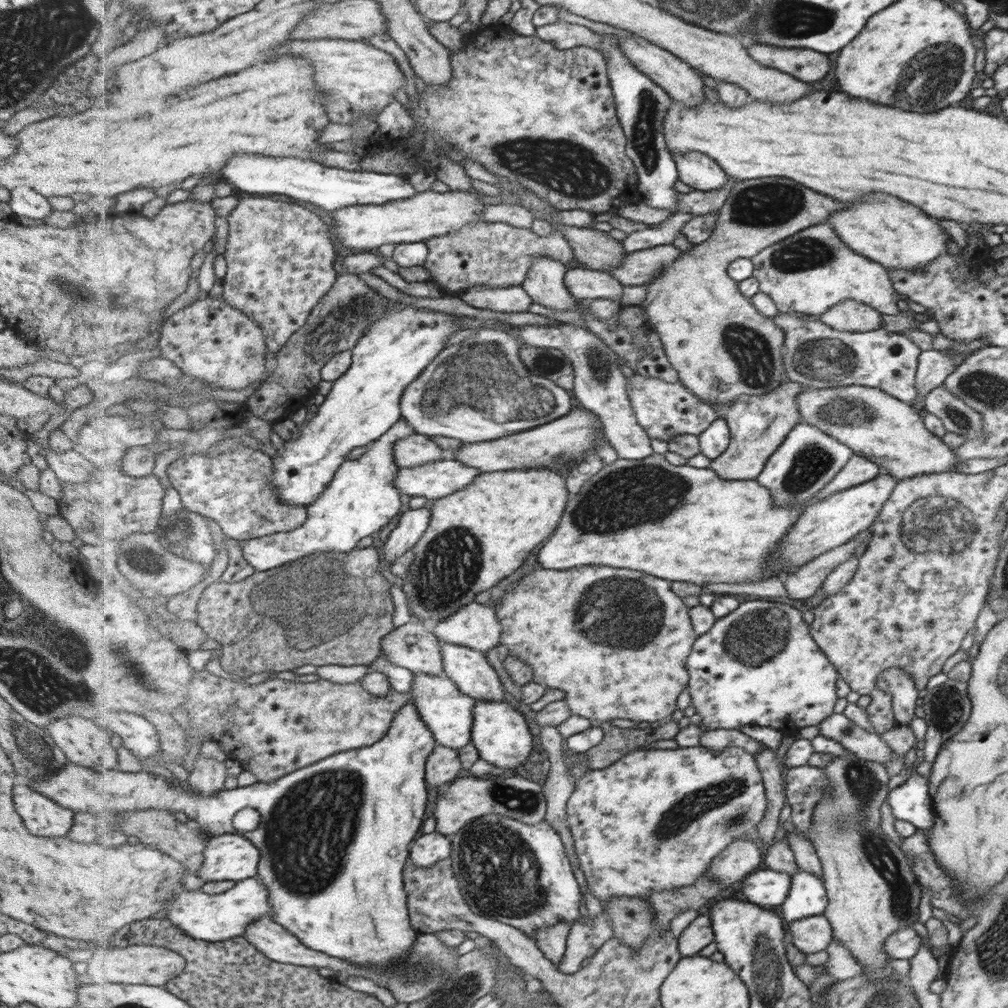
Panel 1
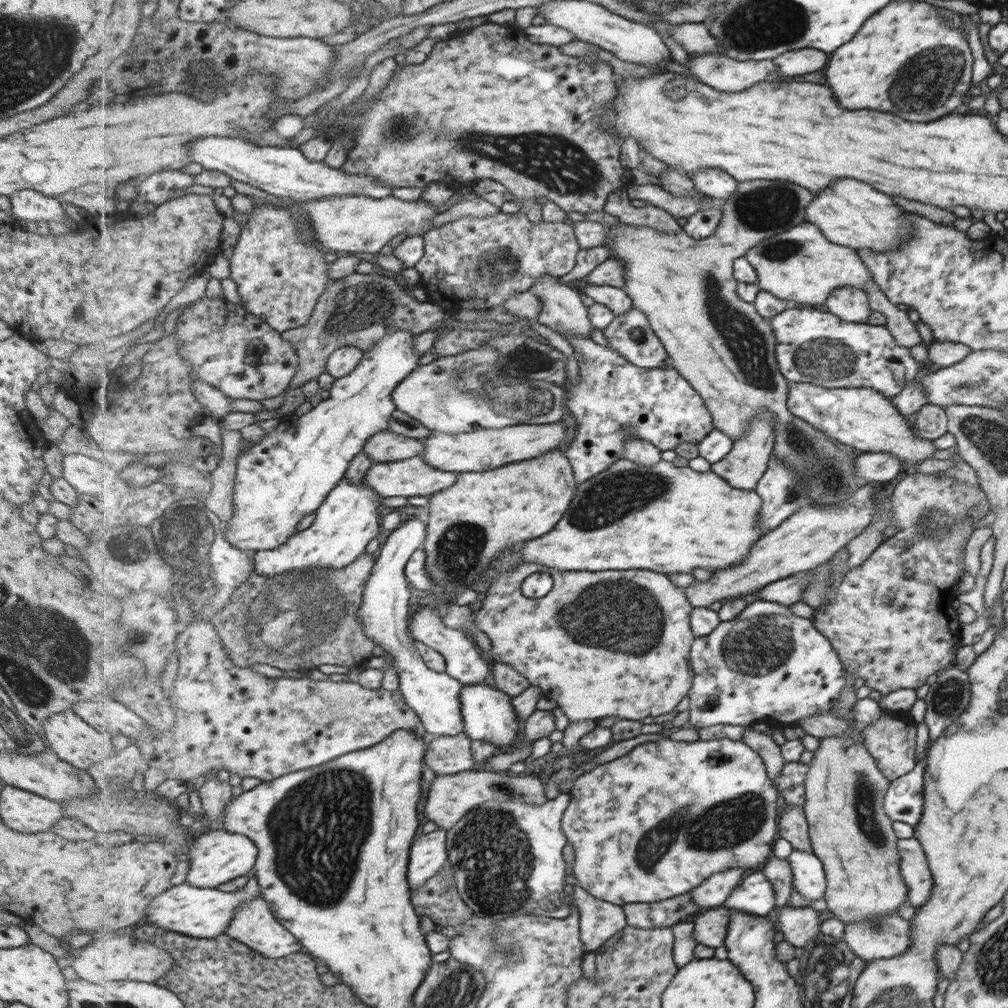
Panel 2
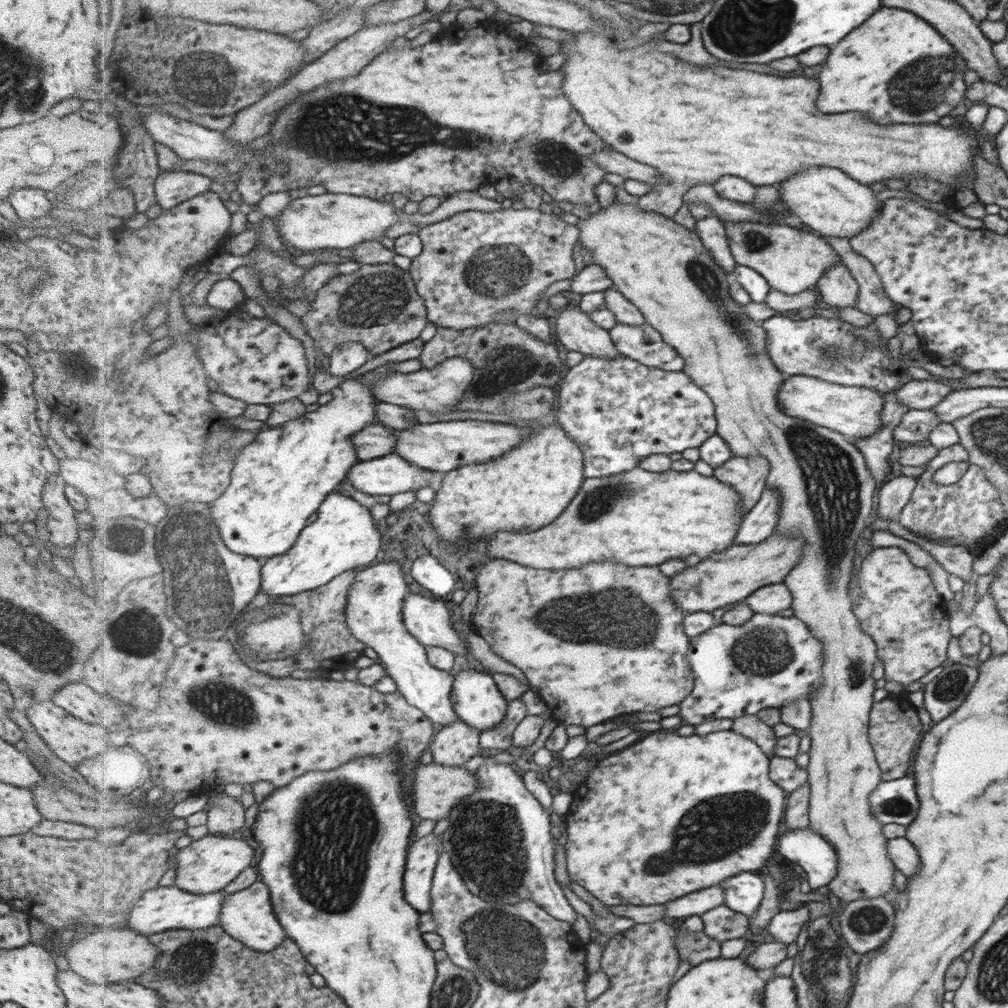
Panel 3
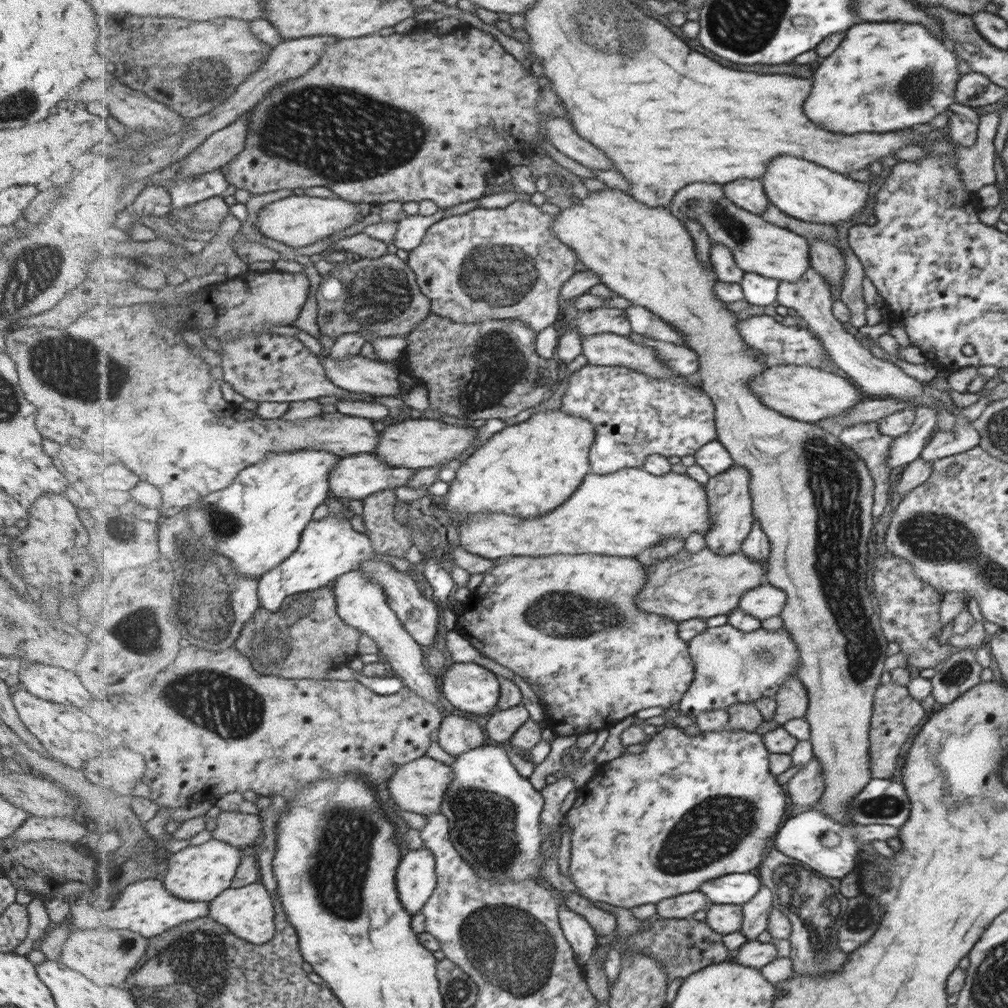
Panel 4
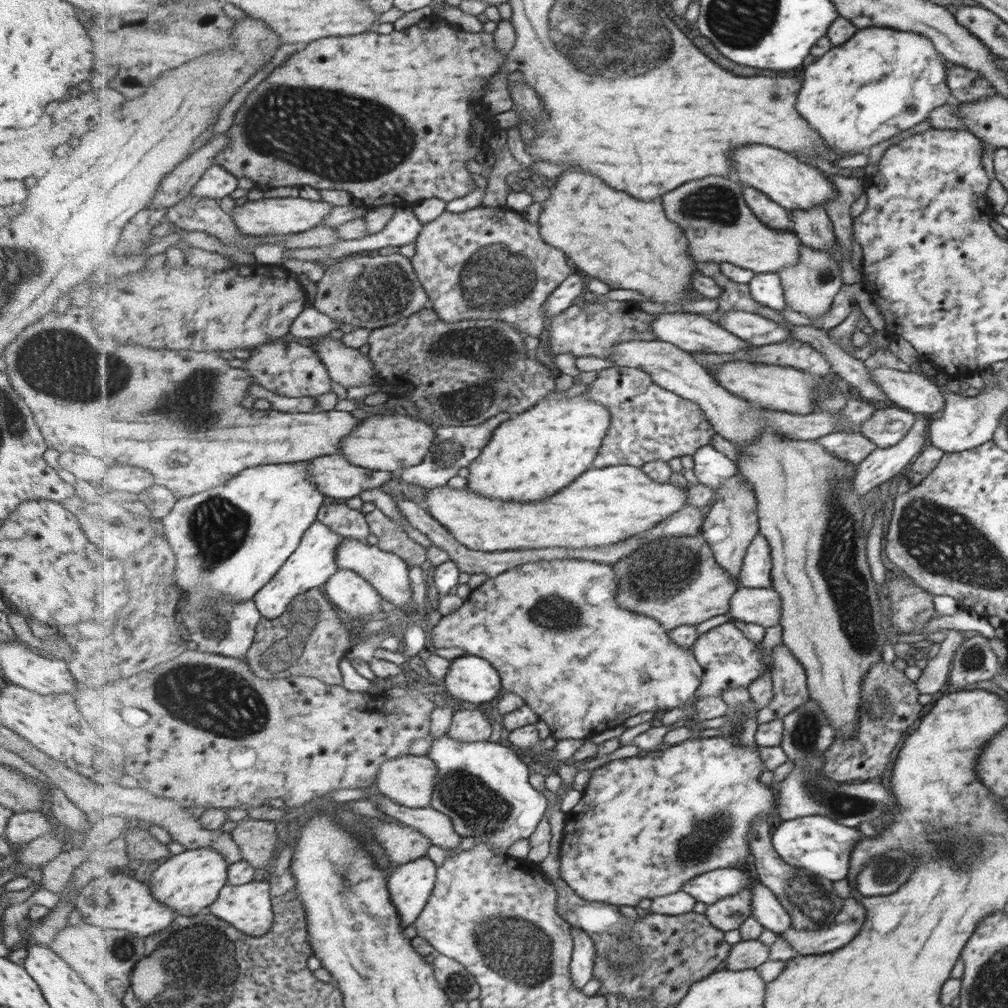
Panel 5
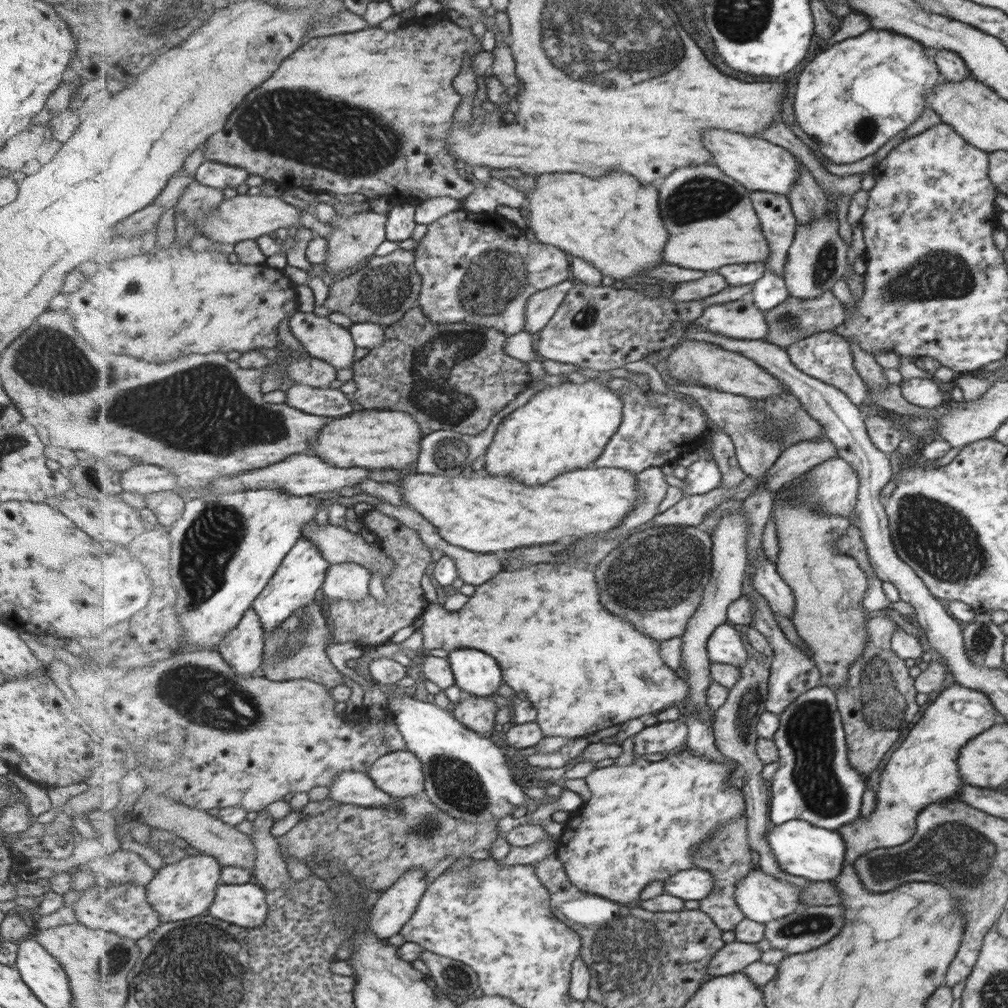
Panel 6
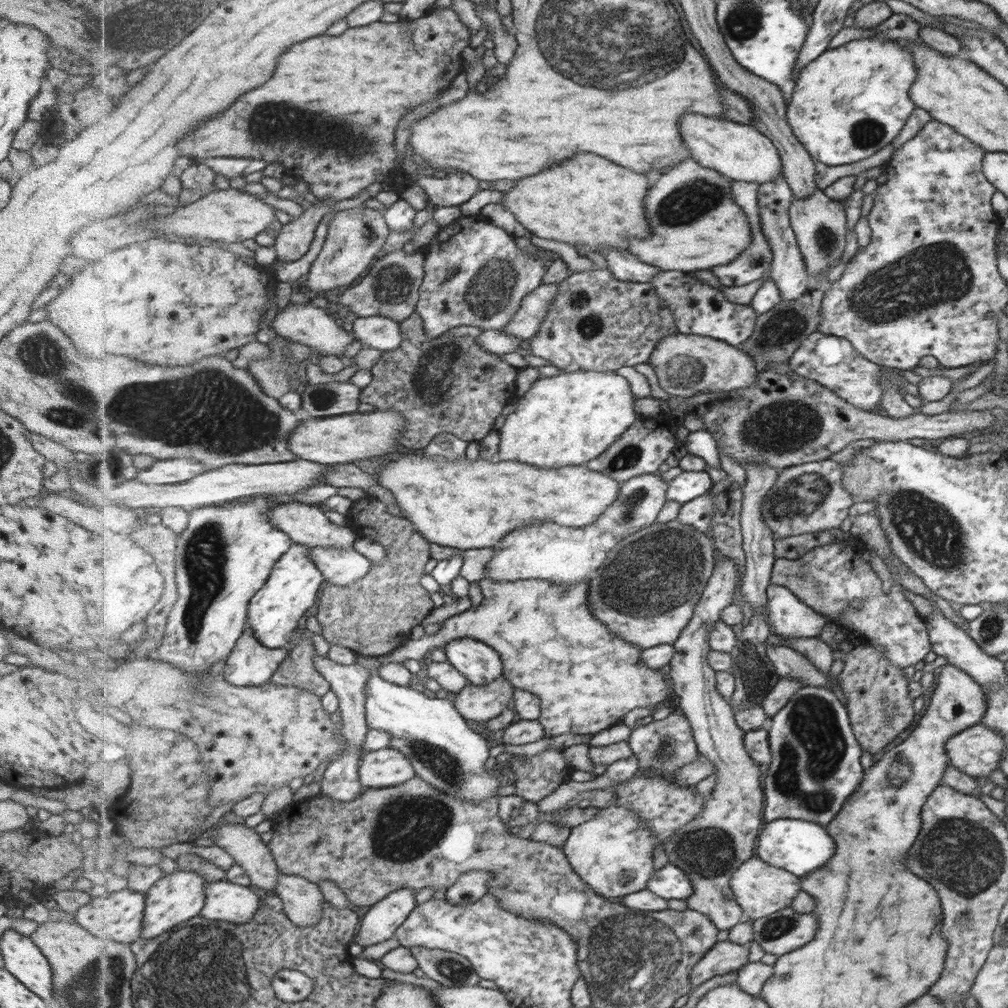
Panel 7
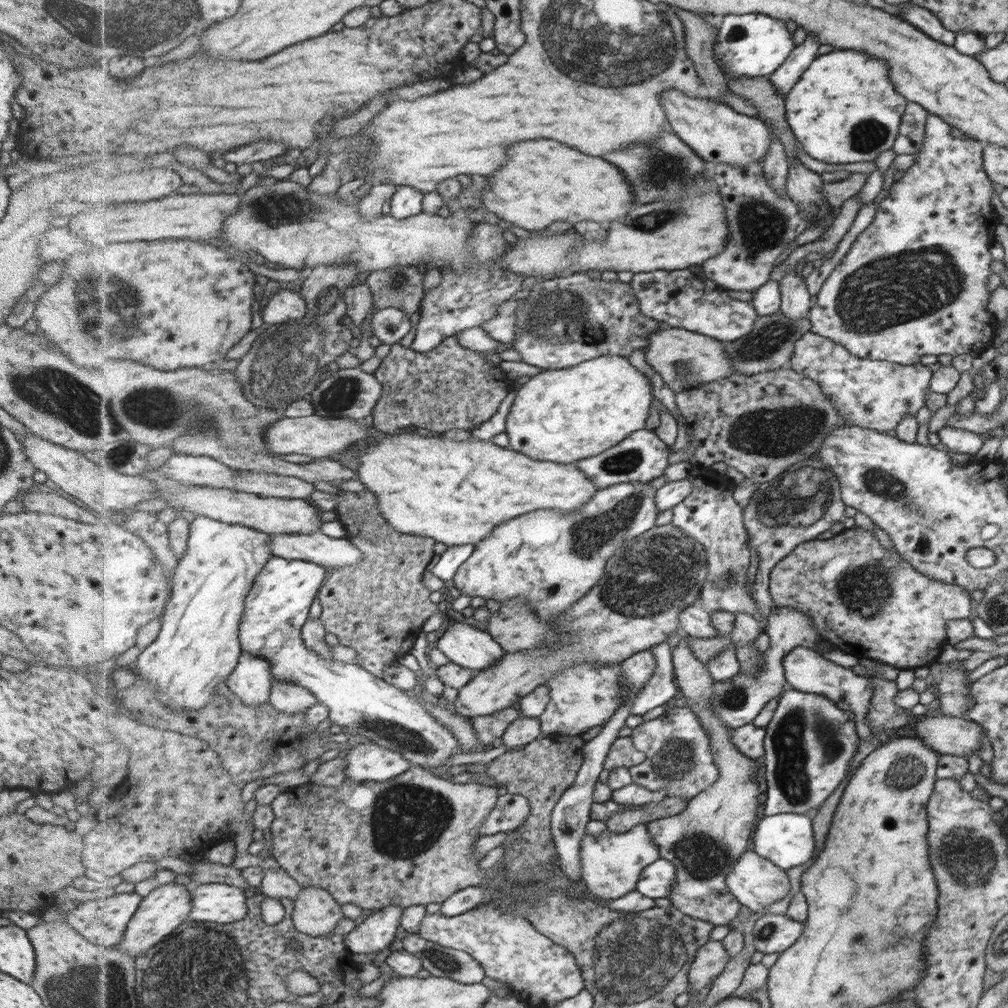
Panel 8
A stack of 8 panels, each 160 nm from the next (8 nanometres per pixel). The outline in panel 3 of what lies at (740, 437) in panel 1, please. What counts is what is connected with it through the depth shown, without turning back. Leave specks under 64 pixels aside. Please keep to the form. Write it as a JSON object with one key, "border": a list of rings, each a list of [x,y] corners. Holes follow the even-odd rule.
{"border":[[[761,455],[752,456],[753,458],[741,457],[733,456],[729,462],[714,469],[714,477],[730,484],[743,497],[740,509],[745,518],[746,514],[762,498],[769,469]]]}

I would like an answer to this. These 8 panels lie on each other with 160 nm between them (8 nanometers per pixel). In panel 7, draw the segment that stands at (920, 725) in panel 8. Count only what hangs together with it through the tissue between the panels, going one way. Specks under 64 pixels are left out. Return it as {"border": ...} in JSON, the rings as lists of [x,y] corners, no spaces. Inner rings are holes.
{"border":[[[979,723],[951,737],[945,747],[949,763],[977,779],[1000,768],[1005,744],[1001,734]]]}

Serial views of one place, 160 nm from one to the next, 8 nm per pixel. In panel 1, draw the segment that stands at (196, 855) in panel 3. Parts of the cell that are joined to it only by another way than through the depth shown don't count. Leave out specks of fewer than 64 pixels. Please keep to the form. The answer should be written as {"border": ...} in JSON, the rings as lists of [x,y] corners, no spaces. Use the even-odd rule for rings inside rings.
{"border":[[[238,834],[215,835],[208,838],[204,851],[206,862],[197,876],[204,882],[239,881],[258,877],[262,852],[254,841]]]}

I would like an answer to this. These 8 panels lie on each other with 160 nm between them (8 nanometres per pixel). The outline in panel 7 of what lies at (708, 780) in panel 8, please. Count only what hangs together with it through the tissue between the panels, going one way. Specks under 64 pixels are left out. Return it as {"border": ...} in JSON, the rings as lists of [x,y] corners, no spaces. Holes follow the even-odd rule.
{"border":[[[671,714],[667,718],[652,720],[632,731],[629,745],[640,760],[640,770],[650,775],[673,776],[685,764],[694,762],[700,754],[690,720],[683,714]]]}

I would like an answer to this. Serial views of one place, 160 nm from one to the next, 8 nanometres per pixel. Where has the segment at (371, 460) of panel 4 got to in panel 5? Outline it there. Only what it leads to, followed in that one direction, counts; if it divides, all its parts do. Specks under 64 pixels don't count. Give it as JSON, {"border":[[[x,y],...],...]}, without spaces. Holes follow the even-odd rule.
{"border":[[[342,454],[320,456],[305,461],[310,467],[312,481],[331,498],[355,498],[365,490],[379,488],[399,476],[396,472],[375,471],[355,465]]]}

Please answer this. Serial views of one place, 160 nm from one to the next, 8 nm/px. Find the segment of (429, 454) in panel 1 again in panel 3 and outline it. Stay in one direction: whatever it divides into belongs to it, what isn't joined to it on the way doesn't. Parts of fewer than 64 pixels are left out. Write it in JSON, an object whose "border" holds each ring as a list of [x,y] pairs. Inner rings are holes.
{"border":[[[370,424],[352,438],[359,461],[369,461],[396,452],[398,434],[385,425]]]}

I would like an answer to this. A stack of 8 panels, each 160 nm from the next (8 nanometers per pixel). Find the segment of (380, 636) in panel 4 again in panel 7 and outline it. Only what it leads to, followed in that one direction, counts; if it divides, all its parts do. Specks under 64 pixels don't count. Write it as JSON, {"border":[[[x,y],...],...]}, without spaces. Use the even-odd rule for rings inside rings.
{"border":[[[330,546],[310,547],[310,555],[322,569],[330,584],[351,586],[366,578],[372,569],[372,562],[352,548],[330,548]]]}

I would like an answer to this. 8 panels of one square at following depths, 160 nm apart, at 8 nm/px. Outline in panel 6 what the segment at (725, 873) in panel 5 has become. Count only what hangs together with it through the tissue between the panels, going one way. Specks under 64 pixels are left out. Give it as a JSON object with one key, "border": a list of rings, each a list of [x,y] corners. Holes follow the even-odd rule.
{"border":[[[699,867],[691,870],[676,872],[675,876],[667,879],[663,890],[667,894],[688,900],[703,900],[707,898],[715,888],[716,878],[710,870]]]}

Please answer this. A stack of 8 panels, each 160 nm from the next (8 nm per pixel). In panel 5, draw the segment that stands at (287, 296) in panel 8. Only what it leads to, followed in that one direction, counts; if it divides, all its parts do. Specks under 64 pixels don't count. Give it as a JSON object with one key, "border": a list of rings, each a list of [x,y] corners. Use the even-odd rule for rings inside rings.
{"border":[[[328,336],[319,339],[323,340],[319,341],[316,351],[326,364],[333,382],[345,389],[374,382],[375,368],[367,355],[363,356],[357,348],[347,346],[342,339],[331,339]]]}

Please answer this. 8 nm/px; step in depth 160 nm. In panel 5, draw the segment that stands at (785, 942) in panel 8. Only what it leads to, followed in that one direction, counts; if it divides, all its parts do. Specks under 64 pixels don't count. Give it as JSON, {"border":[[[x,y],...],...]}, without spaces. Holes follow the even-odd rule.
{"border":[[[847,897],[836,915],[807,930],[786,928],[779,937],[799,955],[819,955],[843,948],[859,932],[865,920],[865,910],[859,900]]]}

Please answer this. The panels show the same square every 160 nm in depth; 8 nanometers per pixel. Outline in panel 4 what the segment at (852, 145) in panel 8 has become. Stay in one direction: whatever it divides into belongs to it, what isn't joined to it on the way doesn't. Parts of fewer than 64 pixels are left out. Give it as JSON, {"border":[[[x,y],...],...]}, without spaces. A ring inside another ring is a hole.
{"border":[[[875,21],[855,24],[851,32],[845,32],[841,44],[821,60],[813,72],[815,92],[807,100],[807,116],[831,132],[893,132],[927,124],[931,118],[943,113],[953,104],[955,82],[959,80],[955,56],[943,48],[943,42],[923,25],[901,21]],[[875,98],[877,106],[849,106],[867,104],[863,100]]]}

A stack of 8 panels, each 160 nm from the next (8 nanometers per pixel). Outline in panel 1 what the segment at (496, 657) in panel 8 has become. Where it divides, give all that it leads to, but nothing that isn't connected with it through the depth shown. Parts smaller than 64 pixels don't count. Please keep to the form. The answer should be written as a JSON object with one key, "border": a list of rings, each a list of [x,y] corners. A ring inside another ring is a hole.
{"border":[[[477,701],[474,709],[472,743],[480,758],[499,768],[515,769],[529,760],[533,750],[533,734],[523,718],[522,707],[513,701]]]}

